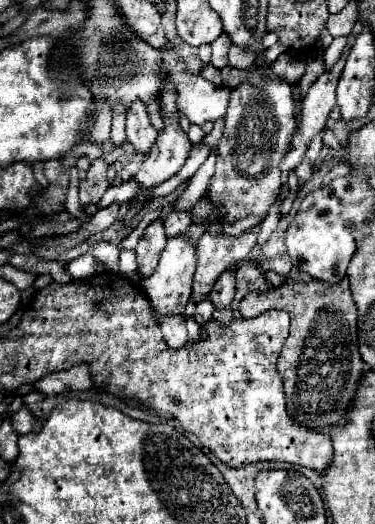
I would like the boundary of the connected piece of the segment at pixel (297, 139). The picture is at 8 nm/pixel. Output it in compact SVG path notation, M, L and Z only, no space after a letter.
M353 30L353 32L349 34L347 48L343 50L343 56L337 60L337 64L335 64L329 72L323 72L323 74L311 84L311 88L309 88L309 92L307 92L307 96L305 96L305 100L303 100L303 112L301 112L301 116L299 116L299 120L297 120L297 128L295 128L295 132L293 132L293 136L291 136L289 150L285 152L285 156L283 156L281 164L279 164L279 170L281 170L281 184L287 184L289 172L291 172L295 166L301 164L301 160L303 160L303 156L305 156L305 152L307 152L307 148L309 148L309 144L311 144L311 140L325 128L327 118L329 118L329 112L331 112L331 108L335 108L335 88L337 88L337 80L339 80L339 76L341 76L341 70L343 70L343 64L345 64L347 54L349 54L349 50L351 50L351 44L355 42L355 36L357 36L357 34L355 34L355 30Z

